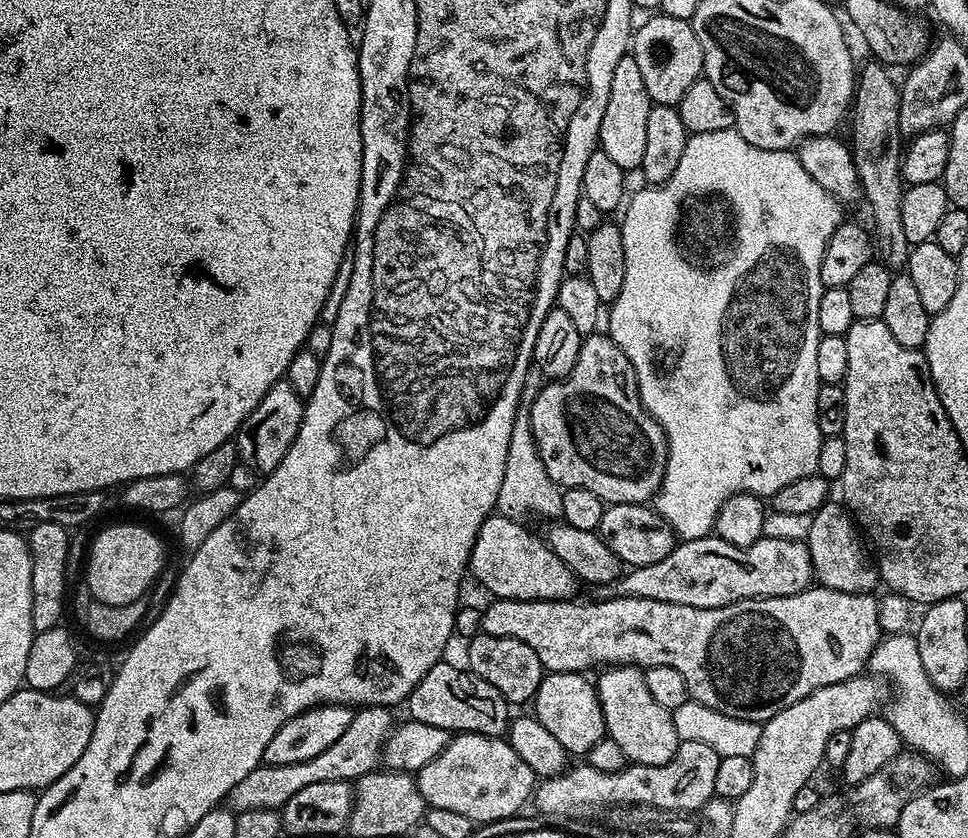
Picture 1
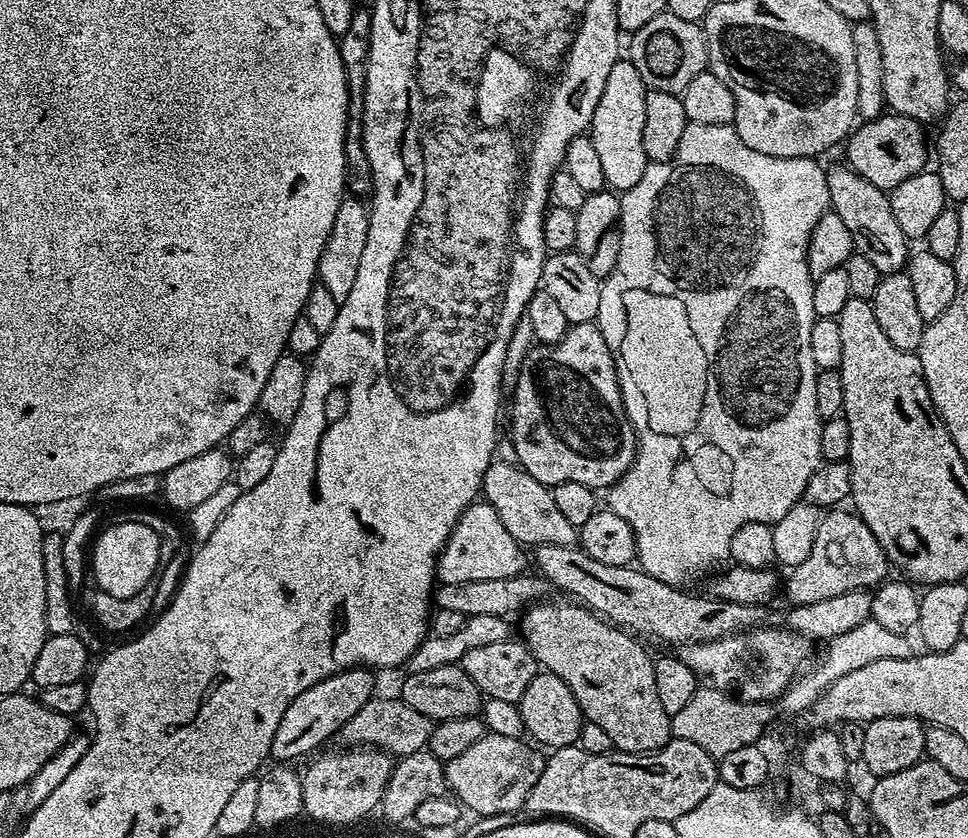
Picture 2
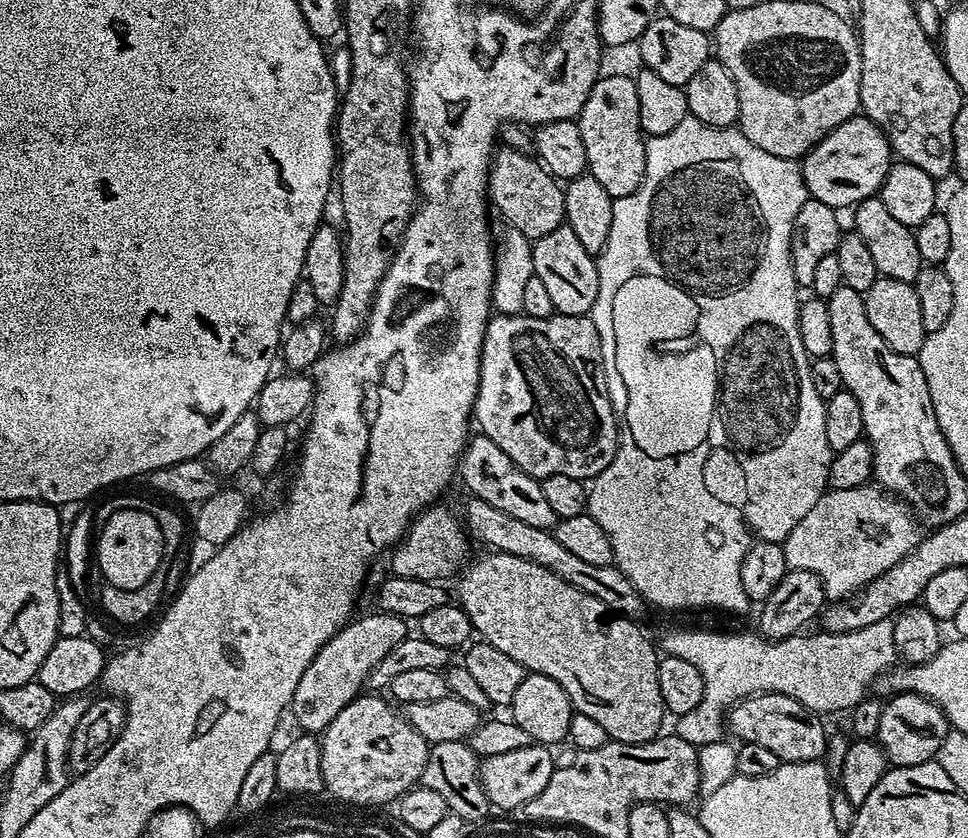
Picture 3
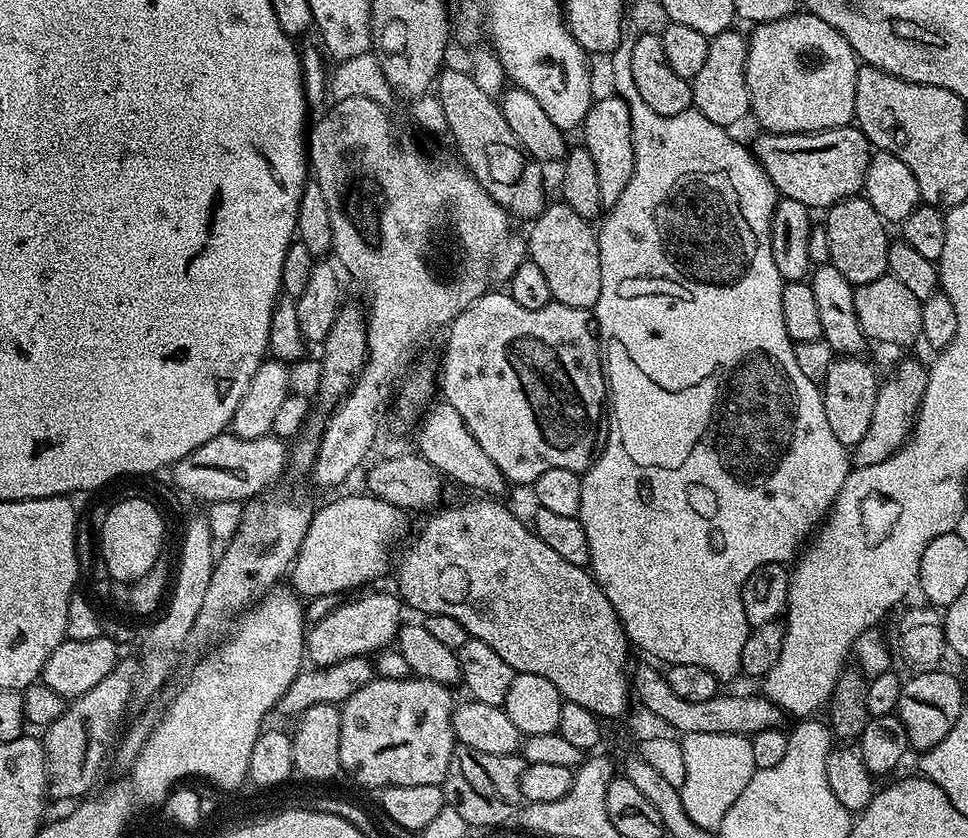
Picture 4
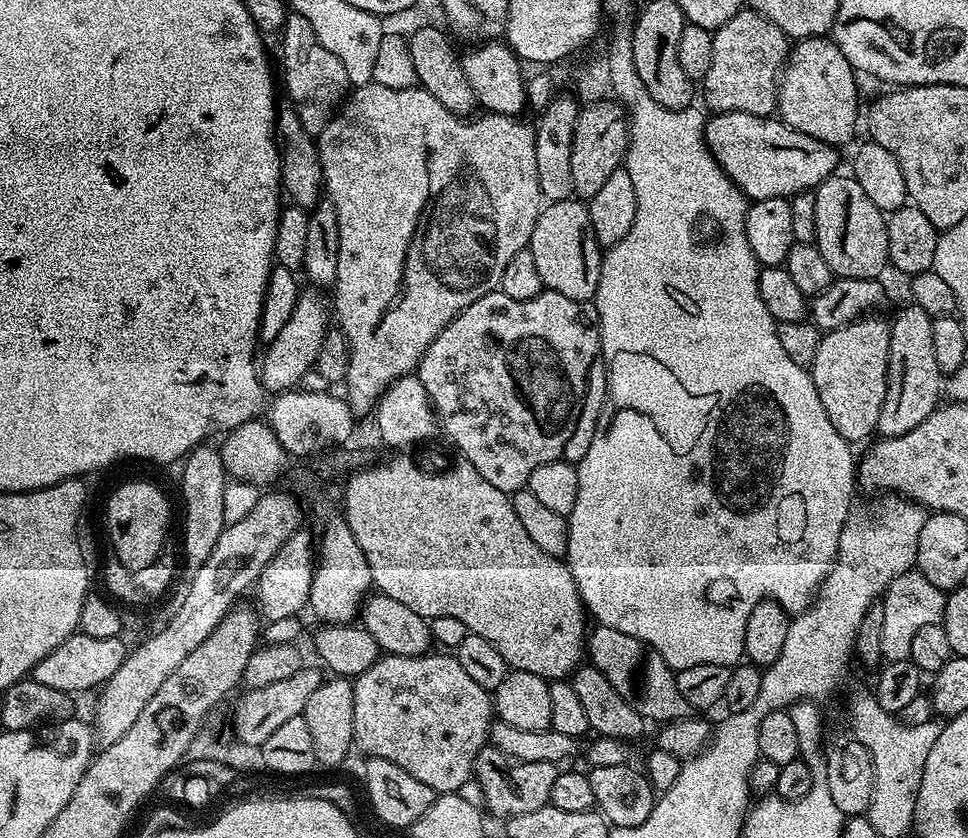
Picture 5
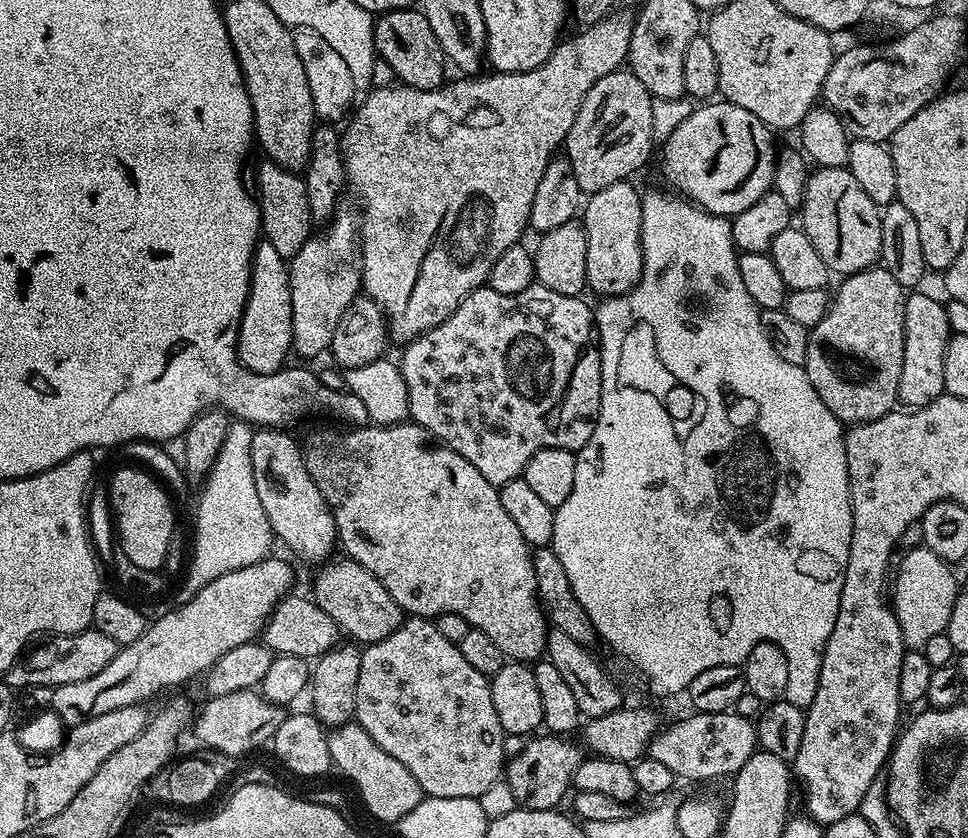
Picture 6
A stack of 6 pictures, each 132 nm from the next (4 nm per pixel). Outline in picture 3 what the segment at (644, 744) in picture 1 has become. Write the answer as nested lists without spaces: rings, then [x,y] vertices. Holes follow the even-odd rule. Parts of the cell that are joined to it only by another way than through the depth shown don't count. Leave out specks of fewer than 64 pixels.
[[[489,551],[484,555],[488,556],[480,556],[477,560],[475,557],[455,581],[455,599],[460,608],[466,610],[475,635],[483,643],[514,658],[514,662],[522,662],[528,672],[554,678],[554,682],[566,690],[573,709],[599,722],[606,729],[609,741],[645,744],[661,735],[663,728],[660,727],[666,719],[662,689],[658,686],[661,657],[656,656],[651,638],[636,625],[637,621],[611,612],[606,602],[598,602],[598,598],[586,594],[586,590],[562,582],[558,574],[546,570],[546,566],[538,566],[538,562],[505,552]]]

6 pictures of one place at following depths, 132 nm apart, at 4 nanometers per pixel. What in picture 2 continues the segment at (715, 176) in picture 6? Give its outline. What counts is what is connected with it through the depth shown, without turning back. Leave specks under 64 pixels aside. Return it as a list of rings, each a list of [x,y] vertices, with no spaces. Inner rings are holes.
[[[883,114],[876,119],[865,119],[846,141],[848,148],[847,167],[853,168],[866,182],[891,190],[898,182],[914,178],[914,174],[925,171],[930,160],[930,144],[924,141],[925,125],[909,116]]]

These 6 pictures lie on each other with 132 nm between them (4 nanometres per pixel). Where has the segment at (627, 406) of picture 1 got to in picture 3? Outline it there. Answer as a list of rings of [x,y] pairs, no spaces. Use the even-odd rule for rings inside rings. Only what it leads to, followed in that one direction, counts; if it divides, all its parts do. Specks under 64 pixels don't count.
[[[523,314],[493,315],[488,321],[488,329],[484,335],[484,345],[480,355],[480,381],[478,382],[476,401],[472,407],[475,427],[477,424],[480,427],[477,429],[486,438],[490,438],[490,442],[494,442],[494,446],[503,450],[506,458],[510,458],[510,462],[517,464],[526,475],[534,477],[535,480],[542,481],[550,474],[566,474],[569,478],[578,478],[585,482],[595,480],[598,474],[602,474],[602,470],[606,470],[606,466],[610,466],[621,438],[621,433],[618,431],[618,416],[617,413],[616,416],[612,413],[612,400],[608,397],[610,389],[604,362],[600,335],[594,326],[591,315],[561,316],[553,314],[546,318],[530,318]]]

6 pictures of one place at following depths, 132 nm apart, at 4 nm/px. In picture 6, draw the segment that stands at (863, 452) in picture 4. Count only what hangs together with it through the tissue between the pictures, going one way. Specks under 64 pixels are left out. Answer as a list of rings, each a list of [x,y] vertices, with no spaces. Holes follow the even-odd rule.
[[[913,291],[904,301],[904,349],[902,378],[898,378],[898,400],[908,410],[926,406],[945,395],[942,358],[950,335],[946,310],[941,301],[920,291]]]

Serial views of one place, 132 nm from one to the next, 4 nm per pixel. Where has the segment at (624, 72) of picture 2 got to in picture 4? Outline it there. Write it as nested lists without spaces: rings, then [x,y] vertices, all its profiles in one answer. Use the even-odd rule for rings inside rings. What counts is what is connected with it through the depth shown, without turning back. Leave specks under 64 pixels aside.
[[[615,94],[604,96],[601,100],[599,97],[584,119],[583,132],[583,147],[587,148],[594,158],[594,164],[598,166],[598,190],[602,194],[602,202],[605,206],[614,205],[622,190],[626,190],[626,182],[630,182],[634,174],[634,142],[628,100]]]

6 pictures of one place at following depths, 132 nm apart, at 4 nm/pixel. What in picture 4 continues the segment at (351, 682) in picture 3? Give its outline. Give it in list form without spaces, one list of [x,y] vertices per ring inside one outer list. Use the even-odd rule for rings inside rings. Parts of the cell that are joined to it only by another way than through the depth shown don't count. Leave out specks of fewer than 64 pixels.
[[[364,590],[348,598],[353,600],[345,599],[332,613],[327,614],[326,618],[307,629],[306,660],[309,665],[325,668],[334,666],[346,658],[371,657],[387,649],[395,641],[402,627],[402,601],[399,595],[392,593],[391,596],[388,592],[368,591],[372,590]]]

